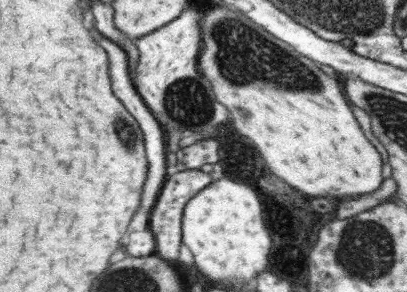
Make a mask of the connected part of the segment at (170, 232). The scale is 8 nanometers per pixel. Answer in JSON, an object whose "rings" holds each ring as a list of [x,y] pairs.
{"rings":[[[199,169],[181,170],[166,176],[148,219],[148,229],[155,240],[155,254],[162,260],[166,260],[172,265],[177,264],[181,243],[181,219],[185,207],[189,200],[198,194],[198,191],[205,190],[210,182],[213,182],[210,175]]]}

